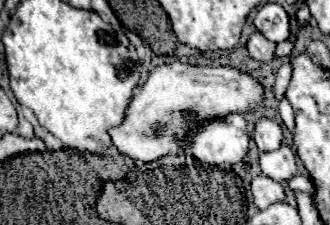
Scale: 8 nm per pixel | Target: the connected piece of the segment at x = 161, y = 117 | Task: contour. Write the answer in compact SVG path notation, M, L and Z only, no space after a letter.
M172 61L150 71L148 81L132 97L124 123L110 129L110 137L114 147L118 147L124 155L134 161L150 163L166 153L182 153L186 135L200 121L226 117L230 113L244 115L262 107L262 103L264 87L250 73L244 73L232 65L206 67Z

